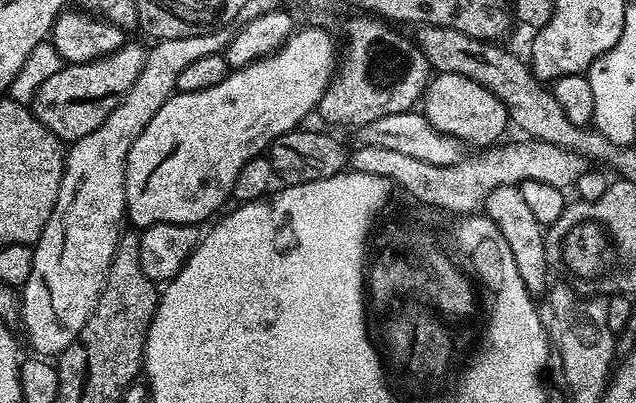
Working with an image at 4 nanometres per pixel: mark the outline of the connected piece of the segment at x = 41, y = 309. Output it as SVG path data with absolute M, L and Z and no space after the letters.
M227 26L225 28L218 28L214 32L209 32L203 36L189 36L188 38L172 38L171 40L159 40L149 49L146 65L144 70L140 70L140 78L136 78L136 82L132 86L132 90L128 90L128 94L116 106L116 110L112 110L112 114L108 114L108 118L104 118L104 122L100 126L96 126L96 130L92 130L92 134L88 134L84 138L73 141L69 145L66 152L66 169L62 175L60 182L60 194L56 198L56 206L52 210L52 214L48 218L48 222L44 226L44 230L40 234L38 243L33 245L34 261L32 262L32 270L28 274L26 283L20 289L20 316L22 312L22 328L26 331L26 340L35 348L37 355L42 358L54 358L61 354L67 346L74 340L78 339L80 330L84 326L84 322L88 322L88 318L92 314L92 310L96 306L96 302L102 293L102 287L106 281L106 275L110 269L110 263L114 257L114 251L118 245L118 237L120 229L124 224L124 217L126 216L126 159L128 158L128 150L132 150L132 146L136 142L136 138L140 138L140 134L144 130L144 126L148 126L148 122L152 122L152 118L156 118L156 110L160 110L160 106L164 106L164 102L175 95L176 92L176 78L180 78L180 70L184 70L184 66L189 66L191 62L196 62L196 58L204 58L204 54L216 54L222 52L226 45L230 43L233 38L235 29Z

